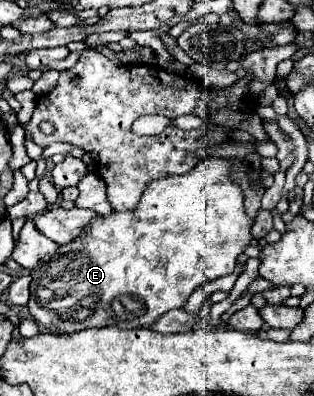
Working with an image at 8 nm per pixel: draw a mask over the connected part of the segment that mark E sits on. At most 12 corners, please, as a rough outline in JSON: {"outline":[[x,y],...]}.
{"outline":[[225,159],[31,269],[49,333],[149,327],[229,275],[251,225]]}

